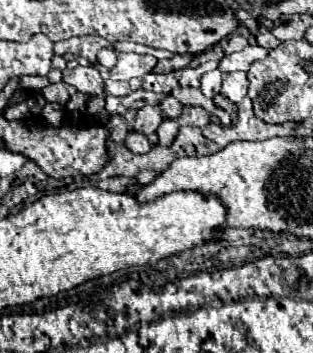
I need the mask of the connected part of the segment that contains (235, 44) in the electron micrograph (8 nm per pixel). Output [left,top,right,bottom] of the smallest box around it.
[224,35,248,55]

